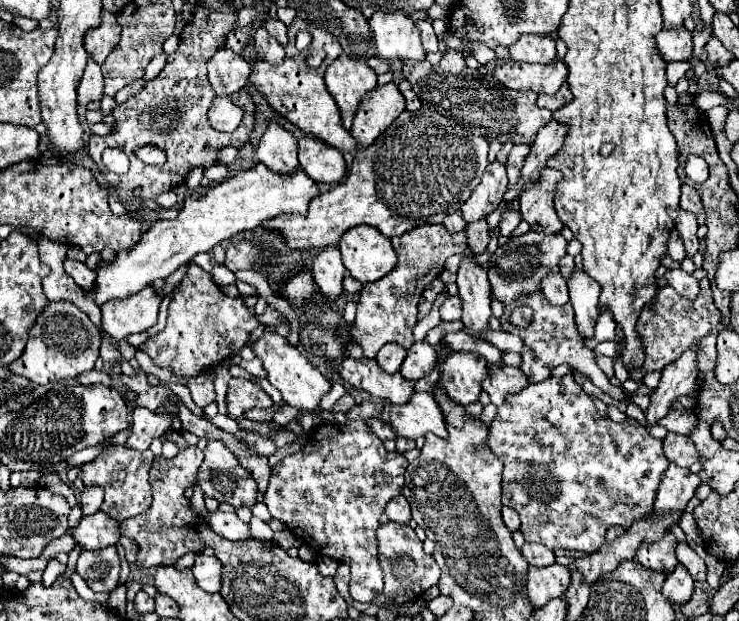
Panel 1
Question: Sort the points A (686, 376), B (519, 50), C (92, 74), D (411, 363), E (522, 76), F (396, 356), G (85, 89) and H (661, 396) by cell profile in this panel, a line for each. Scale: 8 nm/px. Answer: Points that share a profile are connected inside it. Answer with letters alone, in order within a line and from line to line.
A H
B
C G
D
E
F

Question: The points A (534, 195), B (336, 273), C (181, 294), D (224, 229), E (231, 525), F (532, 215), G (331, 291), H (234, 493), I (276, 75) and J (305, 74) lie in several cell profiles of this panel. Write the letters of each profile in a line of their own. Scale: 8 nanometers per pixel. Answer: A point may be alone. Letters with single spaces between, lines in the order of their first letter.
A F
B G
C
D
E
H
I J

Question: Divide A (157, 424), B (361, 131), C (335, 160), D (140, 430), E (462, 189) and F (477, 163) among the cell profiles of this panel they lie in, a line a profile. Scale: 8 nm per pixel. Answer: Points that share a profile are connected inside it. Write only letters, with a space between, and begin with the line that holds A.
A D
B
C
E F

